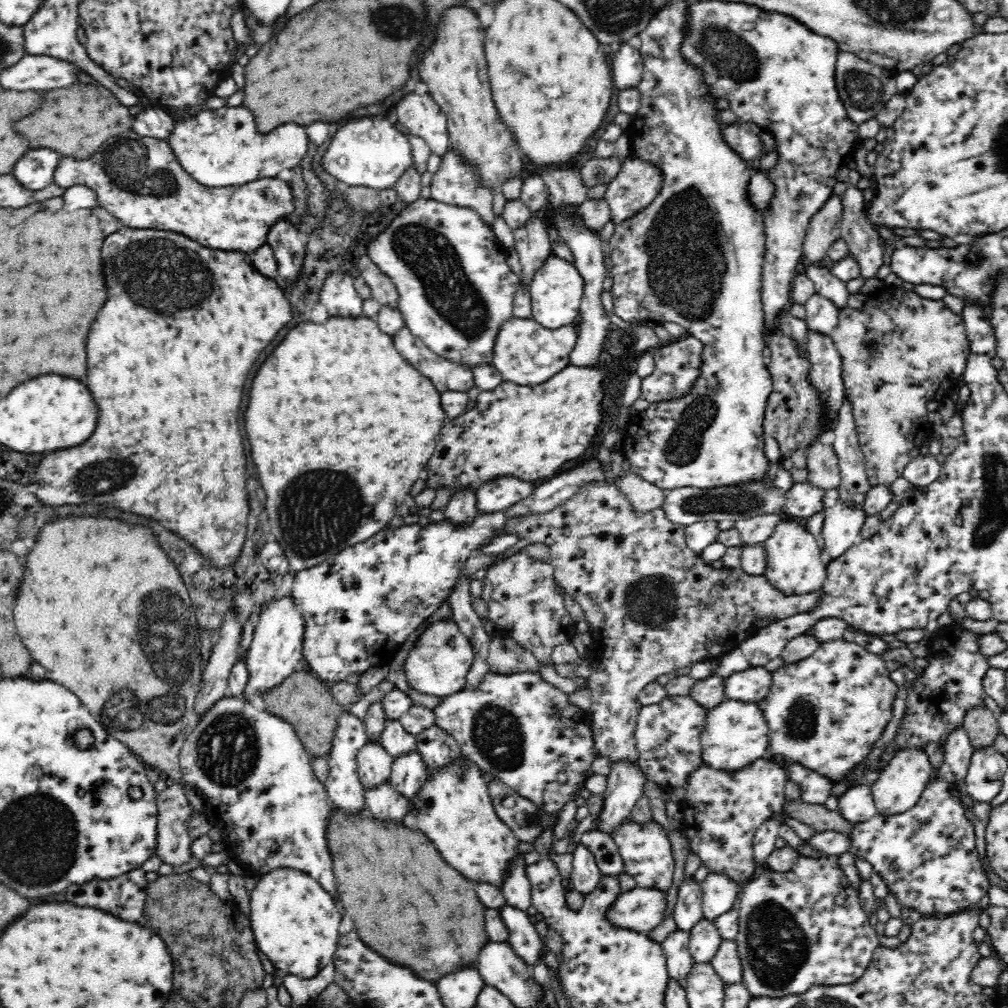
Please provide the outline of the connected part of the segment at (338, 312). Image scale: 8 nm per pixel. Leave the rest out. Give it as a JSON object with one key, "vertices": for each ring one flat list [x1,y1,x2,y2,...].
{"vertices":[[331,272,325,278,322,290,320,290,320,302,326,306,330,312,328,316,354,316,360,318,364,316,363,300,352,285,354,279,352,274,342,274,342,272]]}

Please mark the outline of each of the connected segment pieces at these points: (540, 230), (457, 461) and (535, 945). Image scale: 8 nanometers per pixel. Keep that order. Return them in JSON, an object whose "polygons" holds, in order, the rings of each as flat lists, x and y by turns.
{"polygons":[[[536,214,526,223,526,226,512,230,514,248,518,253,521,273,518,275,520,286,528,286,540,270,546,259,551,255,548,230]],[[570,365,538,386,520,386,503,380,494,390,480,391,474,400,474,406,469,406,464,413,442,428,436,452,426,464,428,487,435,492,446,488,451,492,450,496,458,491,475,494,484,483,500,477,510,476,534,482,562,473,566,462,580,458,590,448,598,426,604,421,602,398,606,394,602,392,602,386,608,376,610,372,604,366]],[[508,905,500,911,500,914,509,930,510,947,526,965,534,968,544,959,545,953,544,942,534,927,535,924,530,921,530,916,526,911]]]}

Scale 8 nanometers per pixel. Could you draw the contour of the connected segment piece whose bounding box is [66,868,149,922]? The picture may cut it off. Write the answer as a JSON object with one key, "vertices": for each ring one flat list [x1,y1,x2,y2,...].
{"vertices":[[140,868,110,880,96,880,84,886,70,886,66,890,66,898,76,906,94,906,106,910,108,914,114,914,116,918,136,922,142,916,146,888,149,884,144,874]]}

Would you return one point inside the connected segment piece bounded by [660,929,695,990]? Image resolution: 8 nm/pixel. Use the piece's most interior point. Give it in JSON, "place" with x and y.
{"place":[679,961]}

